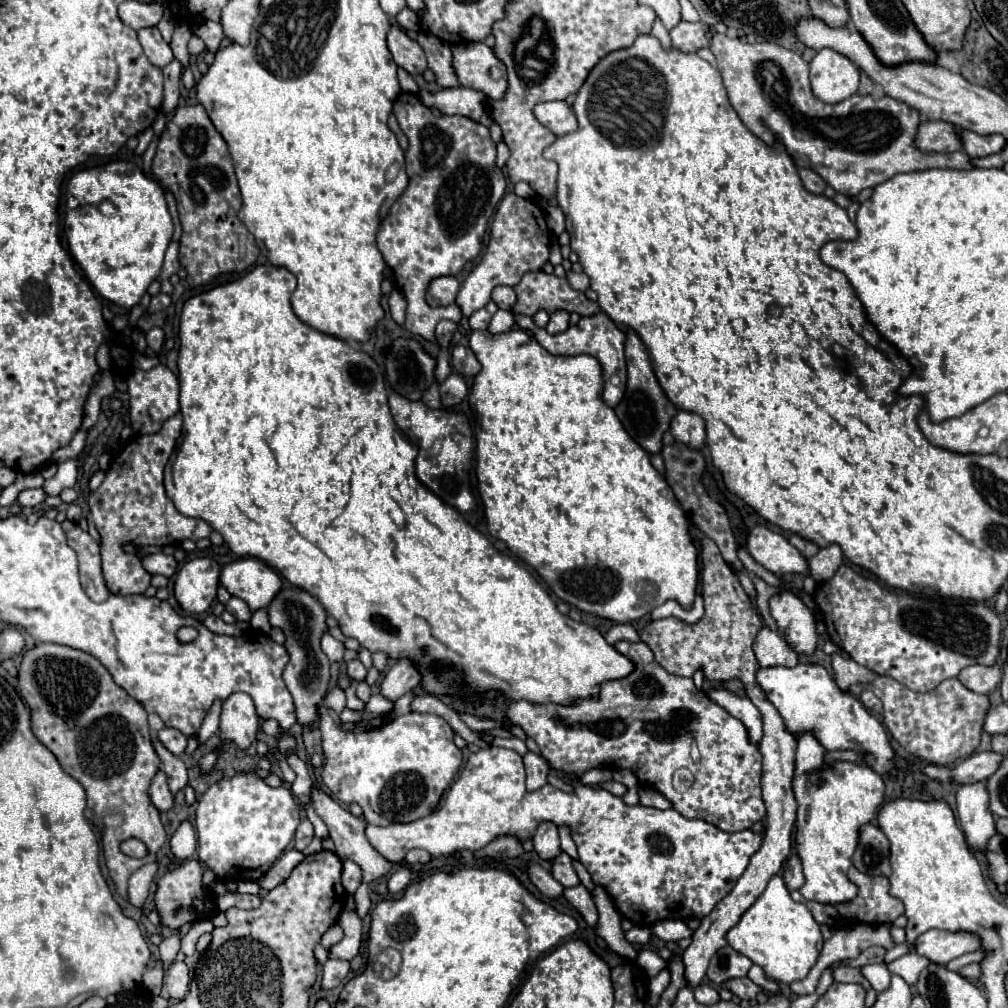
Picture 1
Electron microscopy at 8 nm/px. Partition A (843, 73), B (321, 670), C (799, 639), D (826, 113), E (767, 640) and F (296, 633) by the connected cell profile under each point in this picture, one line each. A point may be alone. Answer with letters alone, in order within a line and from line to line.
A
B F
C
D
E

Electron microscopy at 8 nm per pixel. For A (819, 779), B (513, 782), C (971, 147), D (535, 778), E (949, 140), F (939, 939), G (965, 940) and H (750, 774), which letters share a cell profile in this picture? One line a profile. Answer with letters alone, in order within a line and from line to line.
A
B
C
D
E
F G
H

